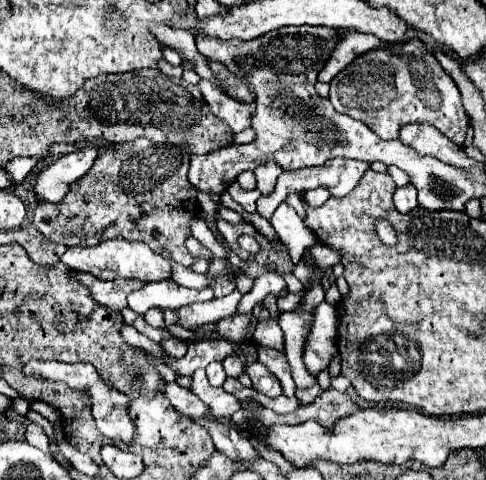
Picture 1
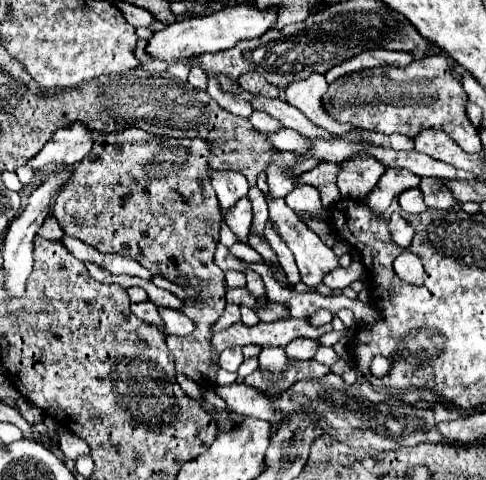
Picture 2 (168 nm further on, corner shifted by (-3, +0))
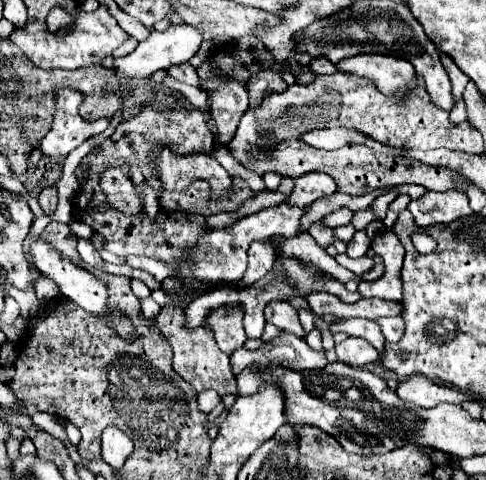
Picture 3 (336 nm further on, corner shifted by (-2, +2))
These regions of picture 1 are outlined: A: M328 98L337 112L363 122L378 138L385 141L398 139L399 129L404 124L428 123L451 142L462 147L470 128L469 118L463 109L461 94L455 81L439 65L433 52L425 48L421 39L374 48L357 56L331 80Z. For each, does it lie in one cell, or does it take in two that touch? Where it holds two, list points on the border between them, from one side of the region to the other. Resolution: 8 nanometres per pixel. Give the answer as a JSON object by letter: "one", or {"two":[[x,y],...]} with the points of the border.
{"A":"one"}

